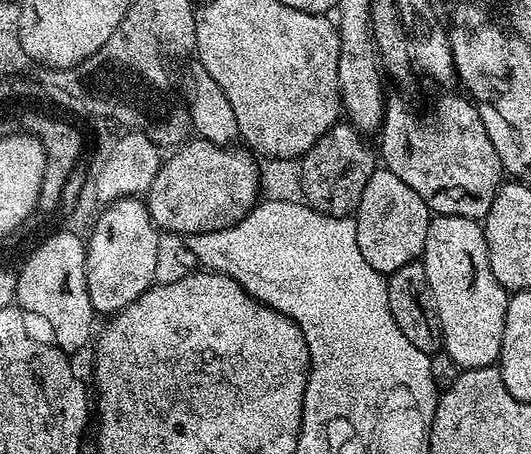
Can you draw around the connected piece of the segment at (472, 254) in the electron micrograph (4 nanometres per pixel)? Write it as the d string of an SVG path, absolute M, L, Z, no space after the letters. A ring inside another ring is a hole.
M434 215L429 221L423 263L437 303L443 351L461 370L496 365L501 355L509 296L491 270L484 227L462 216Z

